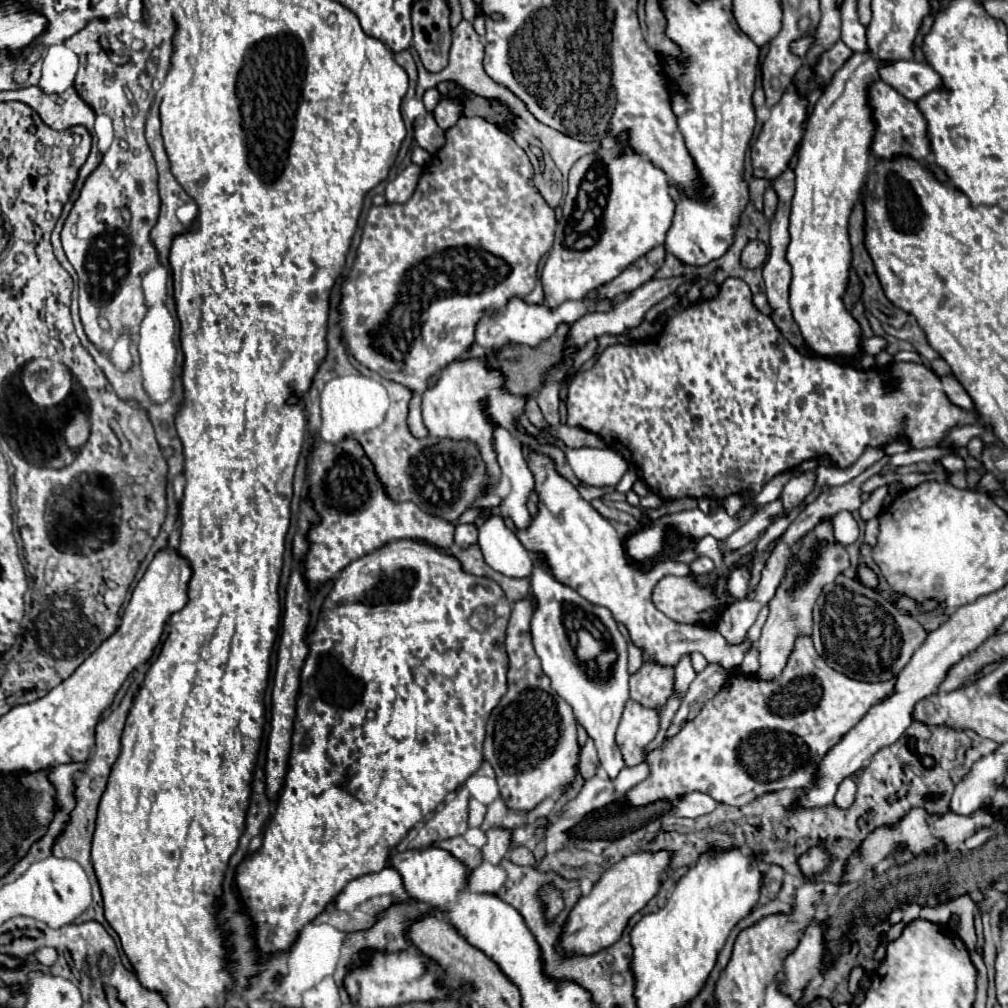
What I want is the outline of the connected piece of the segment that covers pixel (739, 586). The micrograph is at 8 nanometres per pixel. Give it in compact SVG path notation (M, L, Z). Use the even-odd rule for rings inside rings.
M738 566L730 572L728 592L738 600L742 600L746 596L746 592L748 592L748 568L746 566Z

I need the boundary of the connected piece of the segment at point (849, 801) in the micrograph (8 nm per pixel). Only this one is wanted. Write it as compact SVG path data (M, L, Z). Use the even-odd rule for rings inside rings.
M846 778L846 780L840 784L838 792L836 792L836 798L834 798L836 806L838 806L838 808L842 808L842 810L848 810L848 808L854 804L856 788L858 788L858 786L856 786L856 782L854 782L852 778Z

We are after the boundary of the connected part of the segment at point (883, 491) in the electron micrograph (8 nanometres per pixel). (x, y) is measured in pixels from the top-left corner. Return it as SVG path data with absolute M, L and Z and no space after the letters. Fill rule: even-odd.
M882 486L882 488L874 490L872 496L860 506L860 516L862 516L864 520L870 520L870 518L878 516L878 514L880 514L880 508L882 508L882 500L884 500L886 496L888 496L888 486Z

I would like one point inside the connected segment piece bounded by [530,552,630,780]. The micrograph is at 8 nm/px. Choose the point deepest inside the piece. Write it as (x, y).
(597, 704)

